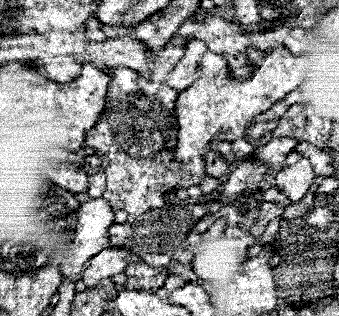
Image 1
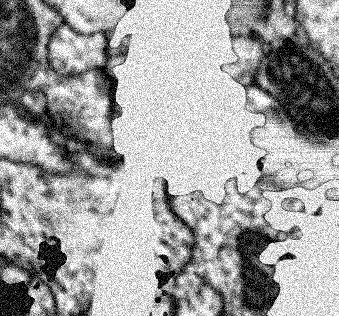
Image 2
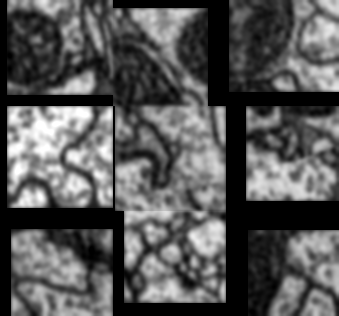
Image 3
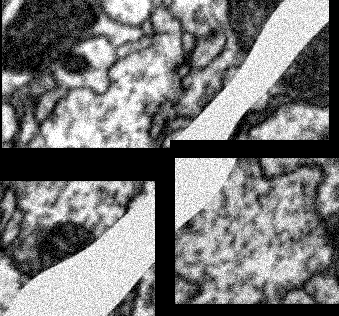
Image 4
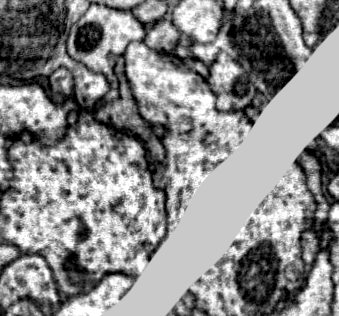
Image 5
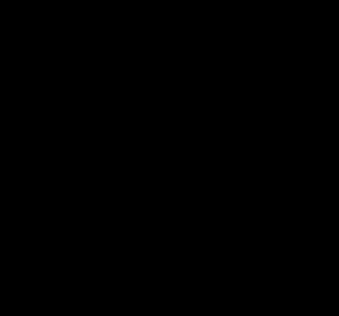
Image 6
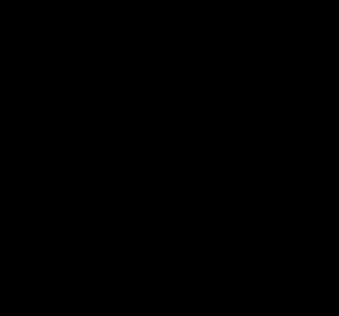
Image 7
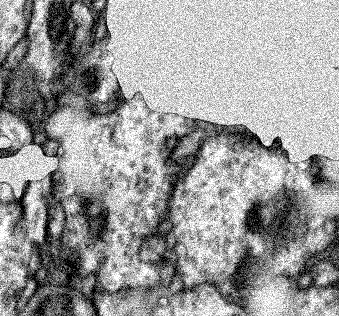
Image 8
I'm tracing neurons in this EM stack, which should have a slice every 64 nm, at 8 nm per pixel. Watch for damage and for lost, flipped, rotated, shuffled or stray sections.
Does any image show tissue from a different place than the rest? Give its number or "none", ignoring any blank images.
1

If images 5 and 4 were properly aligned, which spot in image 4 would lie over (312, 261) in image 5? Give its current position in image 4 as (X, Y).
(9, 234)

